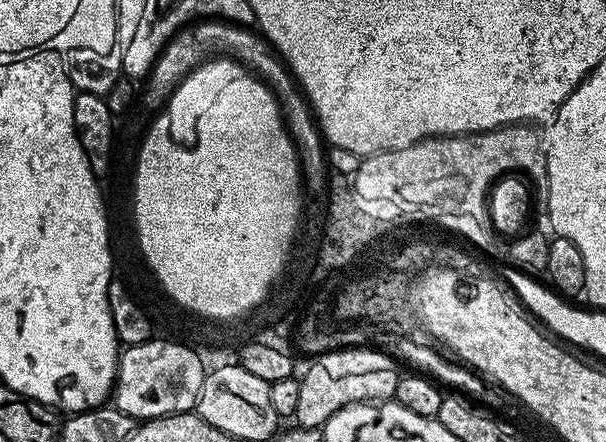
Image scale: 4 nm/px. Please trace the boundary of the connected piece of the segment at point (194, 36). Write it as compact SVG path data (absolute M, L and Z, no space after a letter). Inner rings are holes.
M214 18L204 19L194 27L187 26L175 33L168 40L167 45L159 51L159 57L145 77L141 88L141 98L149 107L159 110L166 105L167 99L175 93L175 87L184 80L194 68L198 68L208 58L222 58L235 60L242 64L248 72L259 77L270 88L279 102L283 113L283 122L291 141L295 144L295 152L299 156L301 175L306 187L315 192L323 192L327 188L327 152L328 145L319 130L319 122L315 119L310 104L307 102L303 89L299 87L294 76L291 75L286 64L277 55L274 48L263 39L258 31L247 26L229 24Z

